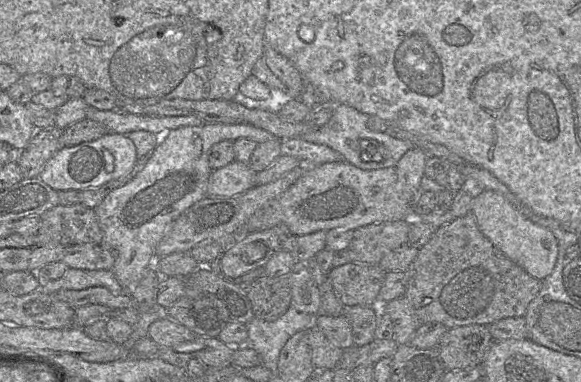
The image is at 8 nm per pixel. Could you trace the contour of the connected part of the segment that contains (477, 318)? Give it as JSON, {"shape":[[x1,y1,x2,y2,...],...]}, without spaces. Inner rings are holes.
{"shape":[[471,211,435,229,405,275,404,297,411,303,420,325,439,323,447,329,469,325,489,326,505,318,523,317,542,287,542,280,529,275,481,233]]}

